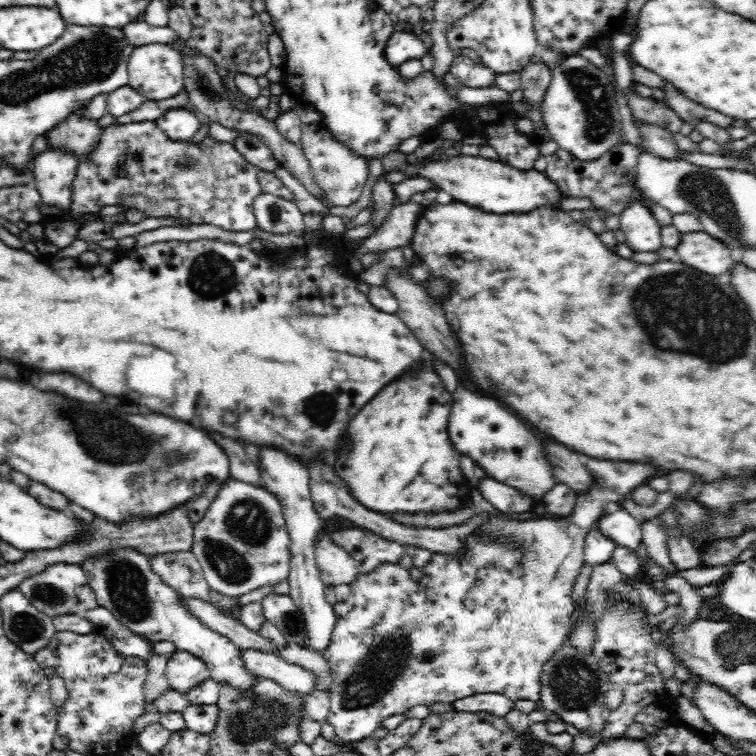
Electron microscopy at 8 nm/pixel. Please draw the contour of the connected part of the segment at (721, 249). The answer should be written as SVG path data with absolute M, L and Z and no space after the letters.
M682 232L680 242L674 248L676 260L680 264L698 268L710 276L720 276L730 272L730 268L736 264L730 258L730 252L732 248L728 248L724 242L712 238L706 232L694 232L694 234Z

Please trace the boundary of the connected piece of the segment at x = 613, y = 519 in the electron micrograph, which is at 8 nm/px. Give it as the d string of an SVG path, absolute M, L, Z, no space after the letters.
M614 508L606 512L598 522L596 528L610 540L616 542L616 546L626 546L636 550L636 546L644 540L642 526L622 508Z

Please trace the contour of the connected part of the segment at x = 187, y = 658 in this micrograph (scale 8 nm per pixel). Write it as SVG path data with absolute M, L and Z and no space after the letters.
M174 650L170 654L170 660L166 664L166 680L170 682L172 690L178 690L186 694L188 690L194 690L204 680L212 678L212 670L204 660L200 660L196 654Z

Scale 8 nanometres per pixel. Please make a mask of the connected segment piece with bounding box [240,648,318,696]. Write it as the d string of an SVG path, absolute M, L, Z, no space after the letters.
M240 650L242 652L242 662L248 668L248 672L252 672L254 676L262 676L262 678L270 678L274 682L278 682L280 686L284 686L290 692L296 694L312 694L314 682L318 680L312 672L304 670L302 666L290 664L286 660L282 660L276 654L266 654L260 650Z

